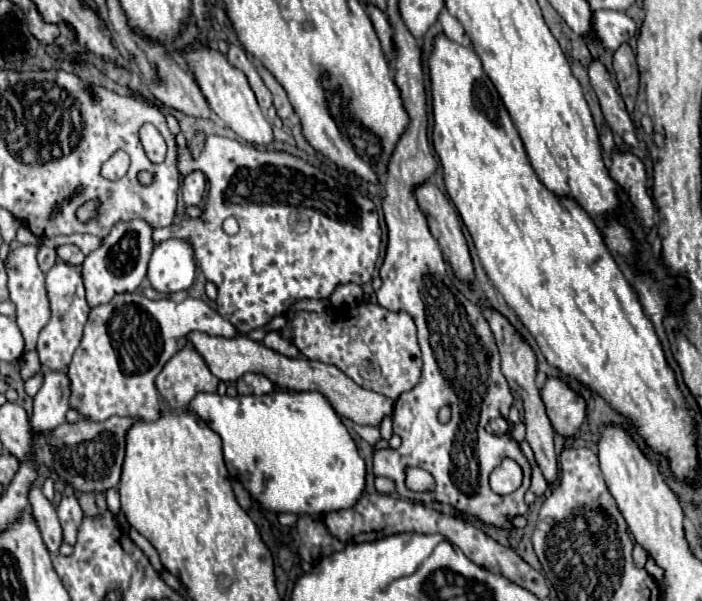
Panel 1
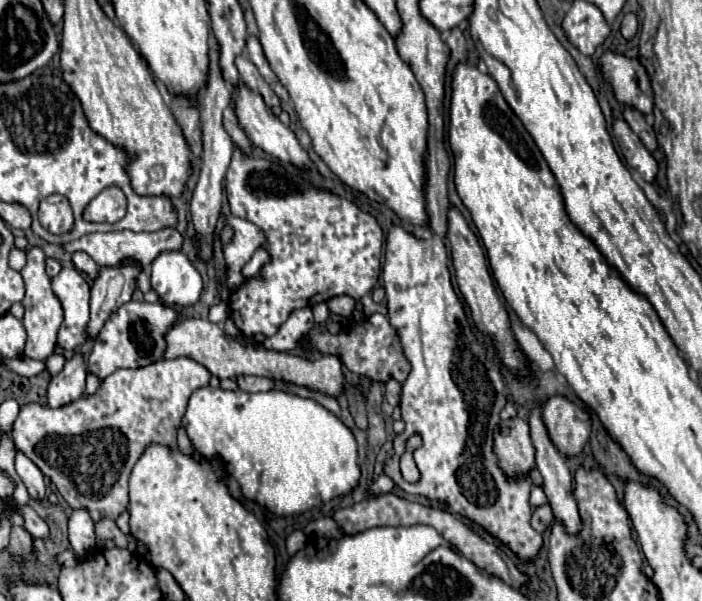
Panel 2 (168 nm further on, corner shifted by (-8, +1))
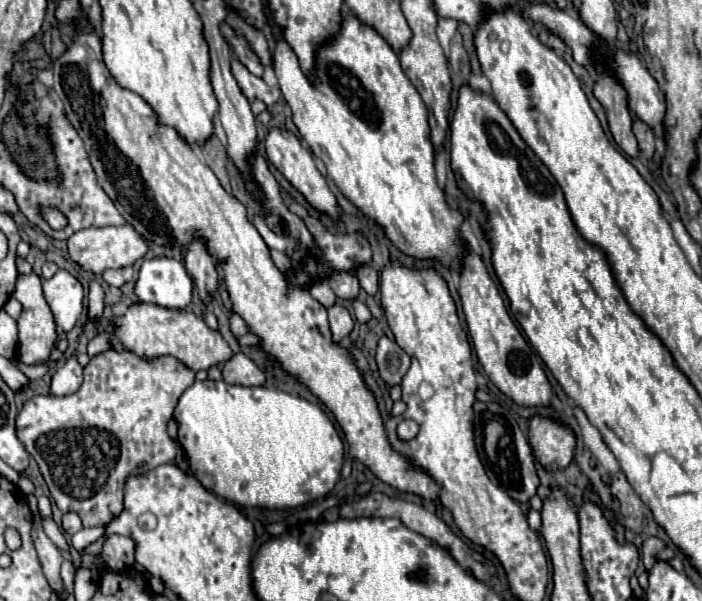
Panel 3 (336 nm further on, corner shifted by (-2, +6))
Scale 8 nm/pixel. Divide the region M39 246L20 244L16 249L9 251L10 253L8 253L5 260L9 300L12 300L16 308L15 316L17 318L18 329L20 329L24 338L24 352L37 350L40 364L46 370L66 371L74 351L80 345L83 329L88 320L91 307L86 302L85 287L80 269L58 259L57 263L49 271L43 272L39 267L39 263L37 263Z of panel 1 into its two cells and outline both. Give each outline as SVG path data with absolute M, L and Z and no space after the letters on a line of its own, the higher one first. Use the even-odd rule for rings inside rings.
M28 244L19 245L16 249L10 250L5 260L7 274L7 286L9 289L9 300L12 300L16 308L18 329L24 338L24 352L37 350L37 341L42 328L47 325L51 317L51 309L45 285L45 272L37 263L37 254L40 245Z
M58 259L57 263L45 272L45 285L51 317L39 335L37 353L41 366L46 370L66 371L74 351L80 345L91 307L86 302L85 287L78 267Z

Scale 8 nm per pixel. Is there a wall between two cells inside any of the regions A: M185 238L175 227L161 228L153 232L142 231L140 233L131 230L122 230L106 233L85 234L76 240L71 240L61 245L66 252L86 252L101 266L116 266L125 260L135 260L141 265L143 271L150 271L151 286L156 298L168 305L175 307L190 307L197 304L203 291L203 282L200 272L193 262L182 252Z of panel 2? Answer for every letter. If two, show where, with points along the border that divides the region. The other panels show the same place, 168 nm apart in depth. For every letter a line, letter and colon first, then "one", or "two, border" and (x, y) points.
A: two, border (179, 250), (170, 249), (162, 251), (151, 262), (150, 270)

